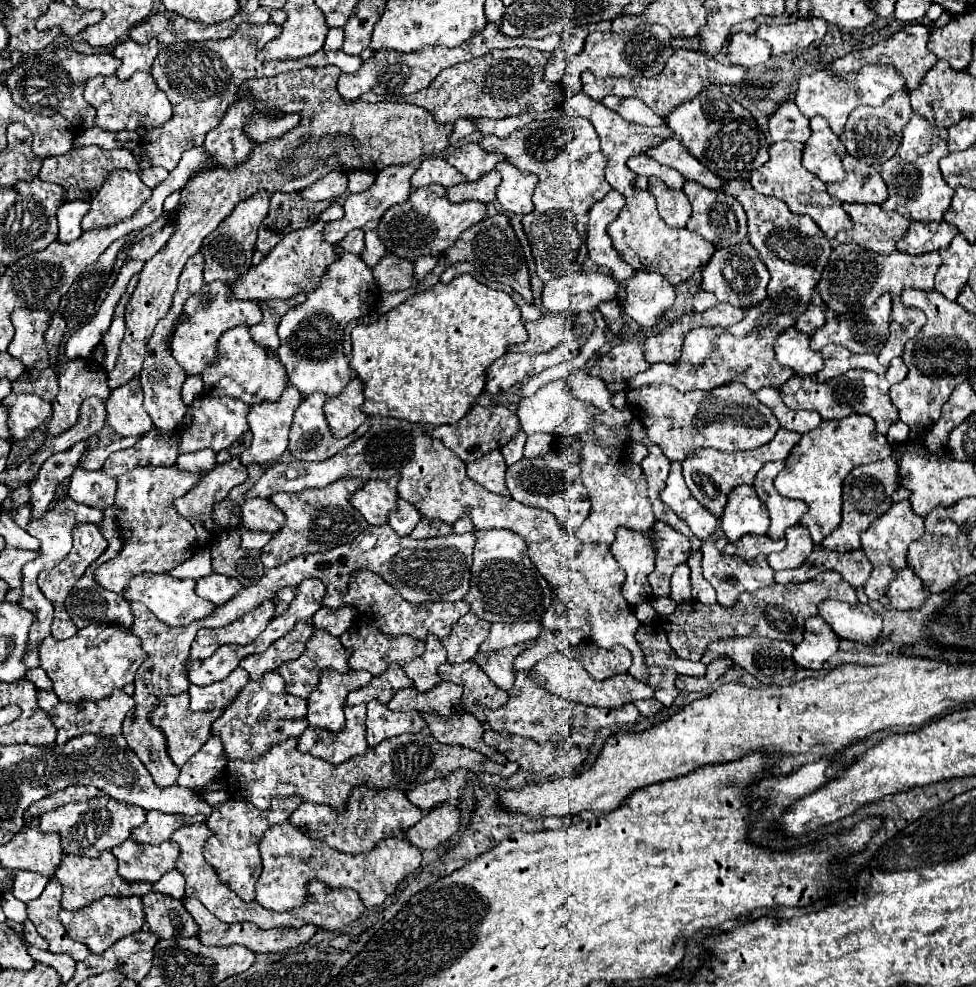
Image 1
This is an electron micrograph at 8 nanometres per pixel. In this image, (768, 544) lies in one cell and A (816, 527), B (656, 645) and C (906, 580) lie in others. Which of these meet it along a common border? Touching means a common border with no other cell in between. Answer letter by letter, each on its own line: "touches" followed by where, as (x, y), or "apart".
A: apart
B: apart
C: apart

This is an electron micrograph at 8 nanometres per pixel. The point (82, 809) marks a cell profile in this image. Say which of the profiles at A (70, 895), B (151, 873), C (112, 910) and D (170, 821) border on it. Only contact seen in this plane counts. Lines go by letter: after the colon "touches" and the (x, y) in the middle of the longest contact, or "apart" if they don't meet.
A: touches (86, 856)
B: touches (119, 844)
C: apart
D: touches (139, 824)

